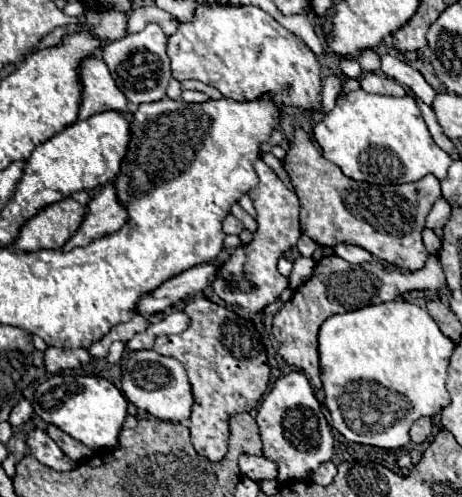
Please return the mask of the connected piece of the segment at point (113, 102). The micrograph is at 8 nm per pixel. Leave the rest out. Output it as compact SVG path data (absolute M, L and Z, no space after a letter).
M91 57L81 63L81 83L83 83L83 101L79 109L81 121L103 111L121 111L121 113L129 111L129 101L115 85L103 59Z

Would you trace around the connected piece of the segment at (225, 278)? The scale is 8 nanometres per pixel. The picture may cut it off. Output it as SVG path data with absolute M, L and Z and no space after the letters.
M261 159L255 161L255 173L259 177L259 185L249 191L249 197L257 209L257 233L249 245L235 249L229 259L219 267L217 277L213 281L213 291L231 305L241 305L251 313L259 313L267 305L279 299L279 295L289 287L289 279L277 271L277 259L297 243L301 237L299 225L299 199L291 193L283 181L267 167Z

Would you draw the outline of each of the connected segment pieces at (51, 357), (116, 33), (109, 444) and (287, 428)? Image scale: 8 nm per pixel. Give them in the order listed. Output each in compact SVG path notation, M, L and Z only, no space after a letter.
M47 347L45 351L45 369L49 373L61 373L67 369L79 369L91 361L91 355L87 349L81 349L81 361L79 361L79 349L59 349L59 347Z
M119 11L103 13L101 25L97 25L97 27L93 27L89 31L93 31L103 41L121 39L121 37L127 35L127 15L125 13L119 13Z
M53 375L45 379L33 395L35 413L47 423L69 433L73 439L87 445L93 453L111 451L117 447L119 433L127 415L127 399L103 377Z
M291 371L289 375L281 375L271 391L263 397L263 403L255 415L263 457L277 465L277 481L305 481L311 471L317 471L321 463L333 457L333 433L327 425L321 405L313 395L313 389L307 377L299 371Z

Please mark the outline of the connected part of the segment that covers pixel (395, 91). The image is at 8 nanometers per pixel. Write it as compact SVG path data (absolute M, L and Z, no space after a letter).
M363 73L359 83L365 93L381 93L381 95L395 95L395 97L407 95L407 91L399 83L395 83L393 79L381 73Z

